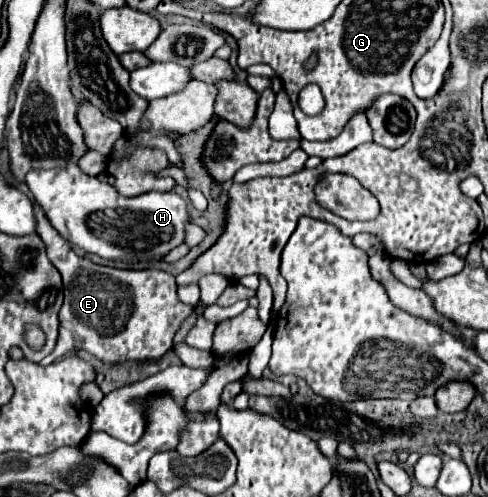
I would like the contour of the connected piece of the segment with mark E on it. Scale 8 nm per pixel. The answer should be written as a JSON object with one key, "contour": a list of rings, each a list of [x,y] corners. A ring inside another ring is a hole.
{"contour":[[[36,206],[36,232],[44,240],[48,258],[62,274],[64,304],[60,310],[60,336],[52,362],[68,352],[86,350],[102,362],[138,360],[138,356],[164,356],[182,322],[194,312],[176,294],[176,280],[164,270],[118,270],[78,256],[52,228],[42,208]]]}

